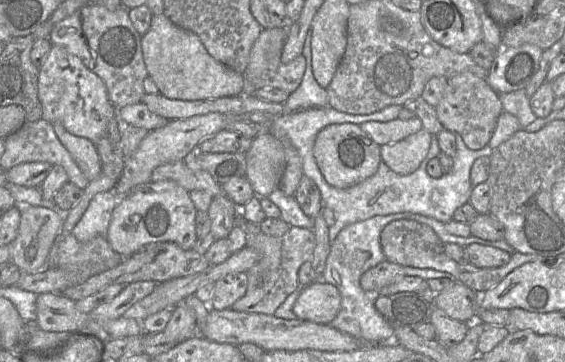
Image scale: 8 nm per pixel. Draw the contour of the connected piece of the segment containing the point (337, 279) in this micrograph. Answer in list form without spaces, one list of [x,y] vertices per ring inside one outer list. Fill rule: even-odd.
[[[410,212],[396,213],[390,215],[374,216],[364,221],[355,222],[344,227],[331,242],[330,253],[326,260],[326,266],[322,275],[322,280],[334,285],[341,295],[341,308],[334,320],[329,323],[332,327],[352,337],[365,342],[366,344],[387,344],[393,342],[394,328],[392,324],[376,309],[372,297],[360,286],[361,276],[370,268],[386,260],[386,256],[380,245],[380,235],[385,226],[391,221],[398,219],[411,219],[430,226],[443,243],[454,243],[465,247],[472,243],[496,247],[509,253],[515,252],[505,240],[484,240],[475,236],[460,237],[450,234],[445,223],[431,217]],[[368,252],[370,254],[367,261],[359,269],[352,269],[351,262],[357,254]]]

